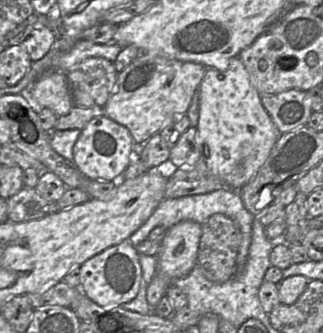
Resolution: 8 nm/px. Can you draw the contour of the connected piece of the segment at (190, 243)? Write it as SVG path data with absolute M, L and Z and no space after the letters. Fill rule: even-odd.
M181 221L167 230L157 255L155 276L147 288L147 302L156 307L169 286L188 275L198 260L202 225Z

